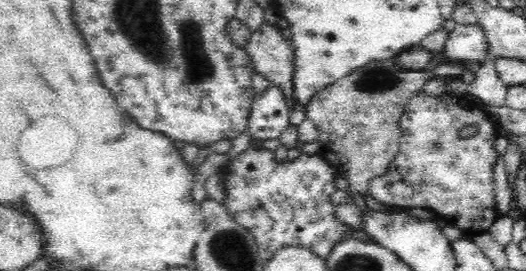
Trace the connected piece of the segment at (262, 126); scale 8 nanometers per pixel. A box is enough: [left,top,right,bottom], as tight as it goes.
[246,84,292,139]

